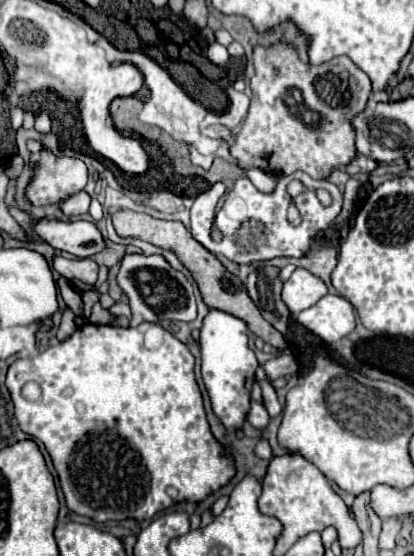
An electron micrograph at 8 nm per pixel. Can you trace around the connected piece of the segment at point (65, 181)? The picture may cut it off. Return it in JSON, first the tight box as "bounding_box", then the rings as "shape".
{"bounding_box":[26,141,88,205],"shape":[[[30,141],[28,149],[32,151],[32,163],[38,163],[34,181],[26,189],[32,205],[54,205],[84,189],[88,171],[80,159],[58,159],[36,141]]]}

